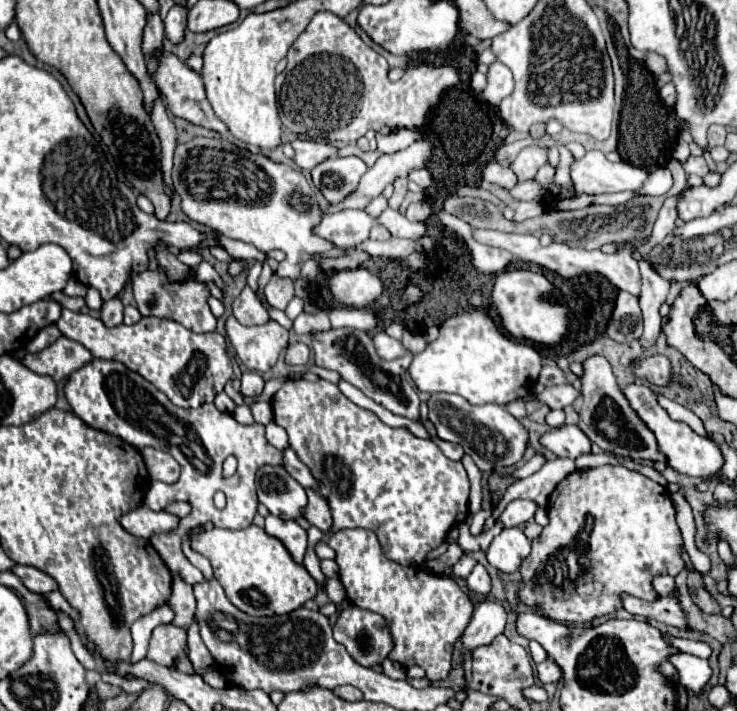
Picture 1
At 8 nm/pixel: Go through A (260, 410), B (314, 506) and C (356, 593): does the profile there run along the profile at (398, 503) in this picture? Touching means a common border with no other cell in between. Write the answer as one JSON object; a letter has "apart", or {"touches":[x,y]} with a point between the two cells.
{"A":{"touches":[272,410]},"B":{"touches":[329,511]},"C":{"touches":[379,545]}}

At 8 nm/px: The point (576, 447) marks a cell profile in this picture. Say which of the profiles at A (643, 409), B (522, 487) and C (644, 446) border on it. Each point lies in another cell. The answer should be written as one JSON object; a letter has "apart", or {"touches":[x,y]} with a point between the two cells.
{"A":"apart","B":{"touches":[565,457]},"C":{"touches":[584,432]}}

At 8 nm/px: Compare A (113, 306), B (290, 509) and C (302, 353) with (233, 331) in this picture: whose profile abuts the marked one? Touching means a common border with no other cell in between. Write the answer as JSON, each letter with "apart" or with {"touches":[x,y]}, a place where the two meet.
{"A":"apart","B":"apart","C":{"touches":[285,348]}}

